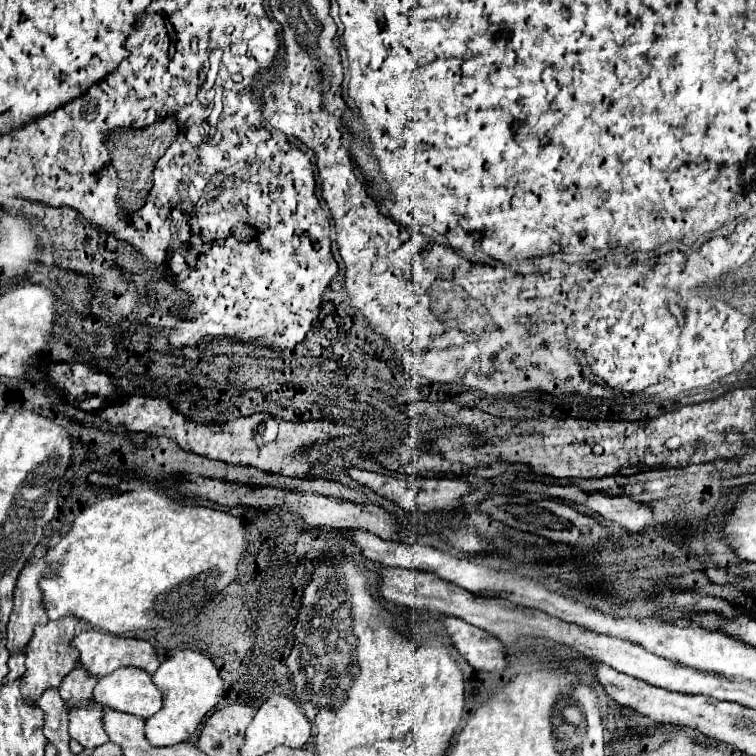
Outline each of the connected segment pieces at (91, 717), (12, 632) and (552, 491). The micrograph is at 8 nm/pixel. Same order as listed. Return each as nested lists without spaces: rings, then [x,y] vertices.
[[[94,706],[92,710],[68,710],[70,712],[70,736],[82,744],[82,748],[98,748],[108,742],[104,730],[104,710]]]
[[[40,558],[36,564],[26,564],[20,572],[16,592],[14,592],[14,610],[8,622],[8,652],[10,654],[24,654],[26,646],[34,634],[34,628],[38,624],[46,624],[48,616],[44,614],[44,608],[40,606],[40,590],[38,580],[44,572],[44,558]]]
[[[544,486],[544,494],[552,498],[574,500],[576,504],[582,504],[632,532],[638,532],[640,528],[644,528],[652,518],[652,510],[648,506],[640,506],[628,496],[610,498],[604,494],[584,494],[584,492],[572,492],[572,488],[568,486]]]

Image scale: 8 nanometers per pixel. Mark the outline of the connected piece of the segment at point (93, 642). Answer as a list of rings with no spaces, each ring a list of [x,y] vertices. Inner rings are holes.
[[[86,630],[86,632],[78,634],[78,636],[74,636],[70,646],[80,652],[82,668],[88,672],[88,676],[94,676],[94,678],[104,678],[104,676],[108,676],[114,670],[124,668],[124,666],[142,668],[152,676],[156,672],[158,664],[160,664],[150,642],[136,640],[136,638],[114,638],[112,634],[104,634],[100,630]]]

